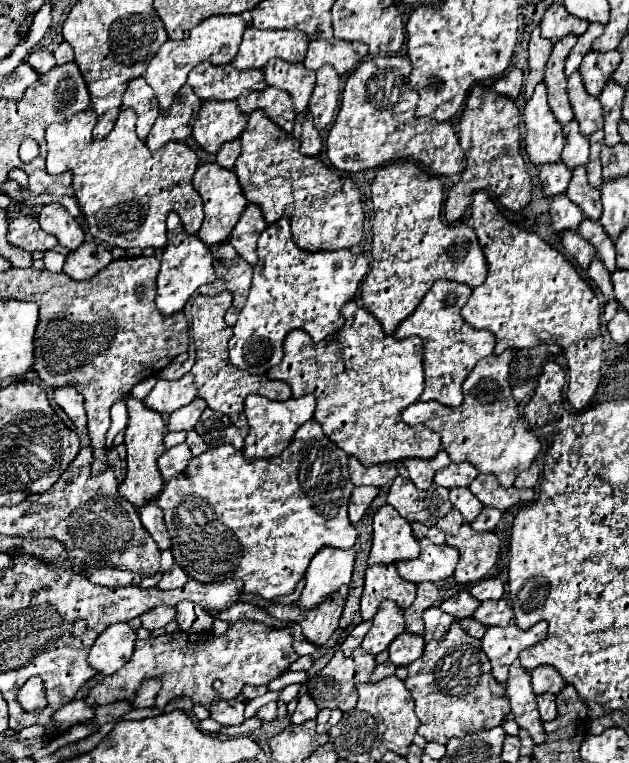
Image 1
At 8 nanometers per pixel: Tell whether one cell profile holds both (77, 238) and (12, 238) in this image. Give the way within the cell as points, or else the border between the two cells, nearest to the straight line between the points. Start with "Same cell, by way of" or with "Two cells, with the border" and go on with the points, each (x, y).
Two cells, with the border (37, 215), (41, 228), (45, 232), (47, 232), (47, 234), (52, 234), (53, 236), (55, 236), (58, 242)

